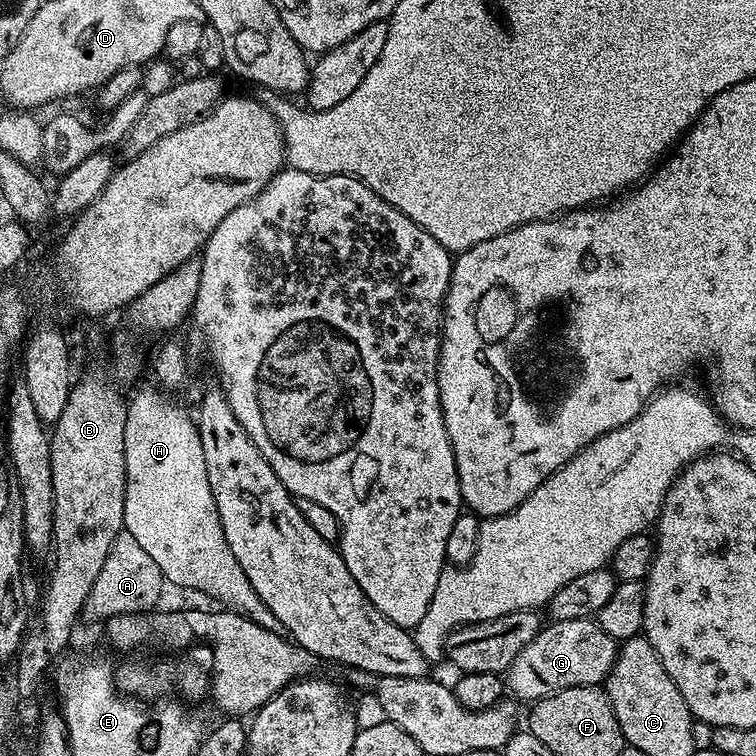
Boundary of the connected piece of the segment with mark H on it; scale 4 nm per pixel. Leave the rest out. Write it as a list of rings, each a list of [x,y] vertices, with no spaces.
[[[159,387],[156,388],[144,388],[136,397],[128,400],[124,435],[124,532],[152,557],[165,583],[198,590],[218,600],[220,606],[233,615],[267,613],[268,607],[259,598],[226,543],[226,534],[218,518],[218,506],[214,502],[214,494],[210,494],[210,478],[206,478],[206,454],[202,454],[202,438],[197,421],[193,417],[191,420],[182,409],[176,408],[175,402],[167,400],[163,396],[165,393]]]

